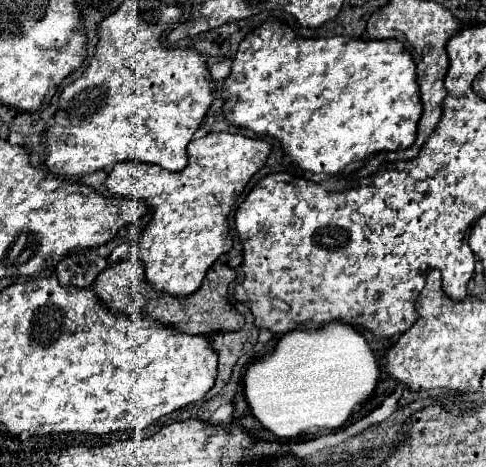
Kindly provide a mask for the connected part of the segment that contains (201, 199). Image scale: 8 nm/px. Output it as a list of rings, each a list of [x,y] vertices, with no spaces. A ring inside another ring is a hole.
[[[215,132],[189,142],[189,164],[181,172],[169,172],[143,162],[121,162],[113,166],[105,188],[117,196],[133,196],[151,208],[151,220],[141,236],[135,236],[133,230],[129,240],[129,256],[143,260],[149,286],[177,298],[189,296],[201,286],[209,266],[231,250],[233,242],[227,216],[251,176],[263,168],[269,150],[271,146],[265,140]]]

